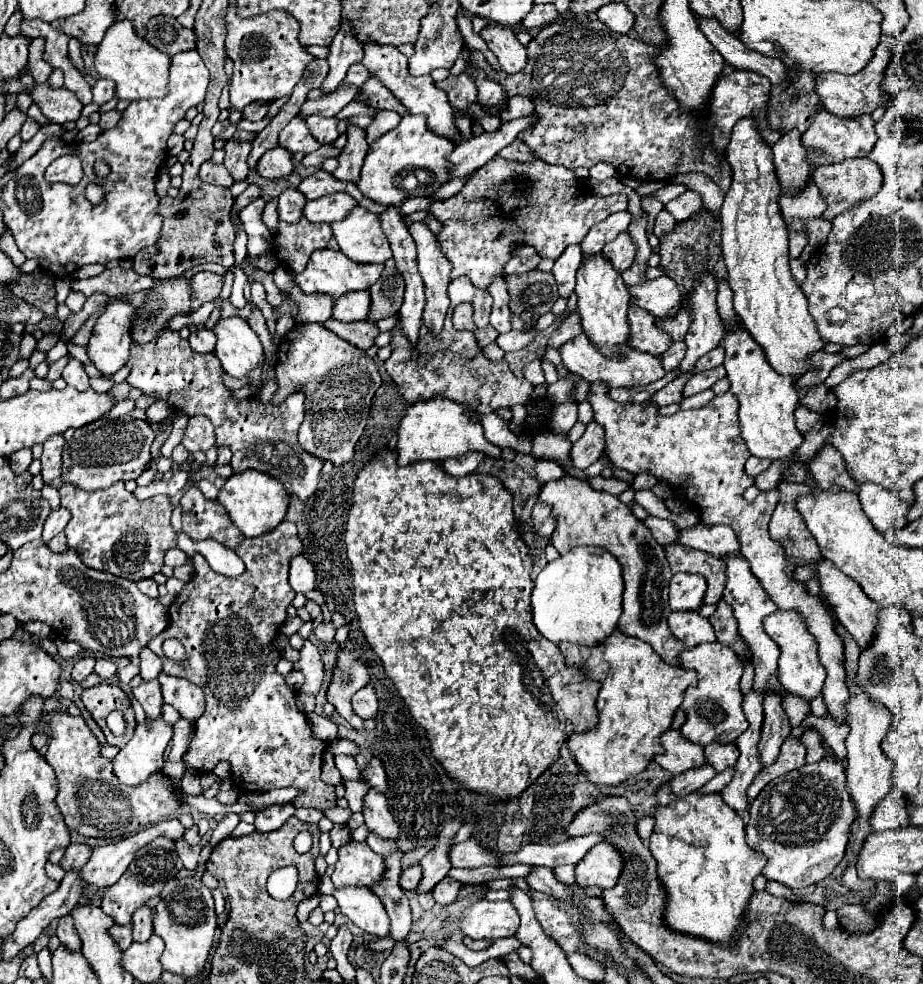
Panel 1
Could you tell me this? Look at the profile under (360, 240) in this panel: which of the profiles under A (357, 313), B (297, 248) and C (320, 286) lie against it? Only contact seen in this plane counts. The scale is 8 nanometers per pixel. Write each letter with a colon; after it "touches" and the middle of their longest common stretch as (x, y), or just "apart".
A: apart
B: touches (331, 229)
C: touches (358, 262)

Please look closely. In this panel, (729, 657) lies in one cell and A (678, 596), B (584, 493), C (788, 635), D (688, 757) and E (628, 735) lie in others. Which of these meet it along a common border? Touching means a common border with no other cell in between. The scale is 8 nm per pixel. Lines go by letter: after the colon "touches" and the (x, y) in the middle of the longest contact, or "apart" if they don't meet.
A: apart
B: touches (679, 657)
C: apart
D: touches (690, 741)
E: touches (689, 687)

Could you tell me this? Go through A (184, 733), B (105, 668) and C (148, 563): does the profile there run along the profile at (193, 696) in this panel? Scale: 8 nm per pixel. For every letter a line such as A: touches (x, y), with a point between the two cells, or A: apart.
A: touches (187, 719)
B: apart
C: apart

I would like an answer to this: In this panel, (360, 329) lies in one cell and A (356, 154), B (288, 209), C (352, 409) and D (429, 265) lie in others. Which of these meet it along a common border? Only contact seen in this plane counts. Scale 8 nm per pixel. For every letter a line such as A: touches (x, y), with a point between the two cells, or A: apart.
A: apart
B: apart
C: touches (342, 338)
D: apart

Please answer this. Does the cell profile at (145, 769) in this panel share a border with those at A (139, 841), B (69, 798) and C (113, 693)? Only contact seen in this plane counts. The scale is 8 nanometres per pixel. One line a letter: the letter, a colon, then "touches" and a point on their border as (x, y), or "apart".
A: apart
B: touches (129, 785)
C: touches (131, 737)

